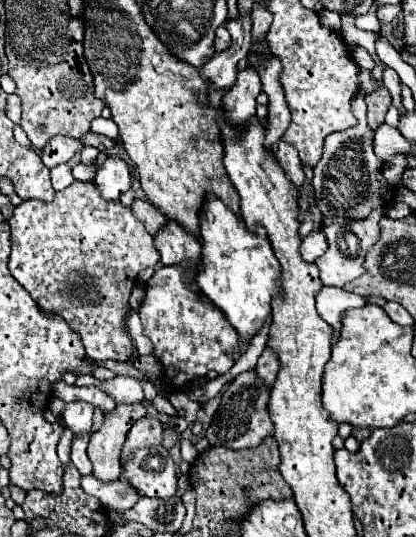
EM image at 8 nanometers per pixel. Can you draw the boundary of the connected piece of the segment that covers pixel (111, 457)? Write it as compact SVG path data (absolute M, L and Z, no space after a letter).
M141 403L117 405L115 411L105 415L101 429L91 433L87 455L93 463L93 475L99 481L111 483L121 477L119 453L129 427L133 427L133 423L141 417L145 417L145 407Z

